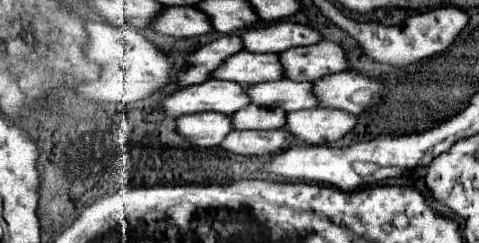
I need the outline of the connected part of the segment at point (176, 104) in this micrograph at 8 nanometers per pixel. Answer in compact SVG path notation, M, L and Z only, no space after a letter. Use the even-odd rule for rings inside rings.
M208 80L202 84L186 86L176 94L164 98L162 110L178 118L182 114L196 114L196 112L234 114L240 108L246 108L248 104L250 98L246 94L246 86L238 82Z

